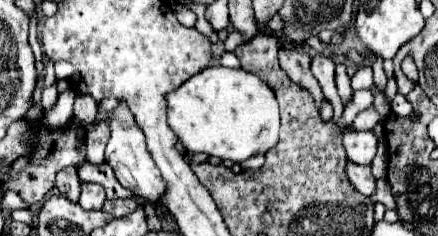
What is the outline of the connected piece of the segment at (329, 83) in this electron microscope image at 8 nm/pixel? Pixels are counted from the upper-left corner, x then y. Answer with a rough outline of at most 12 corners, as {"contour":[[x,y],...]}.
{"contour":[[323,54],[311,56],[313,76],[341,120],[343,102],[335,88],[335,64]]}

